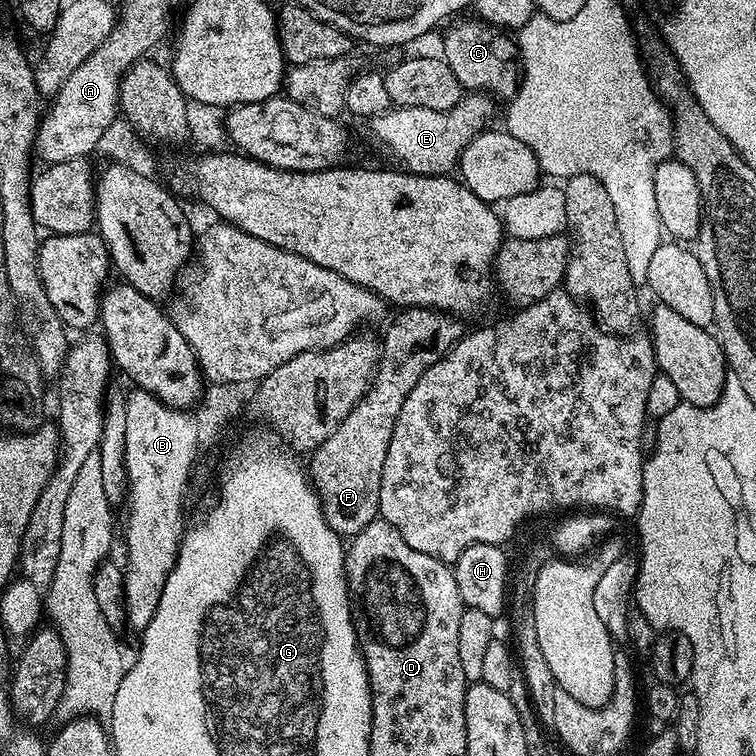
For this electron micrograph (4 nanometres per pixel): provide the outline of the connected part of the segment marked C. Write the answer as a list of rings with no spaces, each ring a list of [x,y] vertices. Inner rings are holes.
[[[479,18],[464,20],[456,24],[444,36],[444,52],[442,58],[454,70],[461,89],[464,90],[488,90],[491,84],[500,84],[504,92],[513,91],[512,84],[504,80],[508,67],[518,60],[518,44],[512,40],[507,31],[495,28],[493,24],[485,24]],[[504,80],[504,81],[503,81]],[[512,88],[512,89],[511,89]]]

